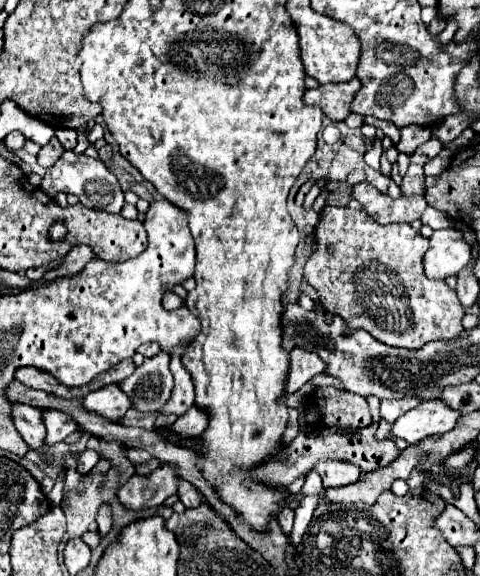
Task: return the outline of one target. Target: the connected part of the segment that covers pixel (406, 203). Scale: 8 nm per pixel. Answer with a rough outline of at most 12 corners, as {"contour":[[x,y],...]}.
{"contour":[[435,136],[413,152],[403,196],[365,182],[353,194],[379,224],[419,220],[427,200],[421,186],[427,160],[441,152]]}

